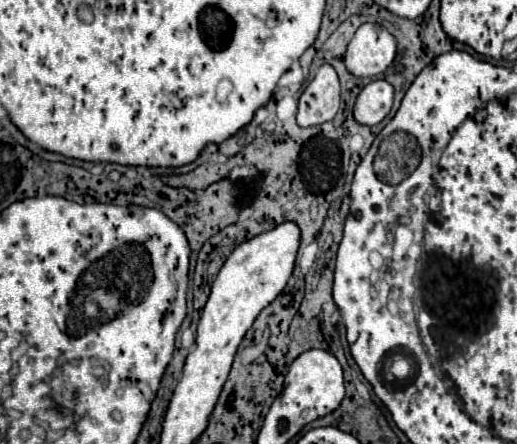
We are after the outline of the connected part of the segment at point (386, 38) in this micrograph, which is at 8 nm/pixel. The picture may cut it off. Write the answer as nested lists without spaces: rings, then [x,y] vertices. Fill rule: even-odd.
[[[364,23],[346,49],[346,69],[356,77],[384,73],[396,57],[396,39],[382,25]]]

